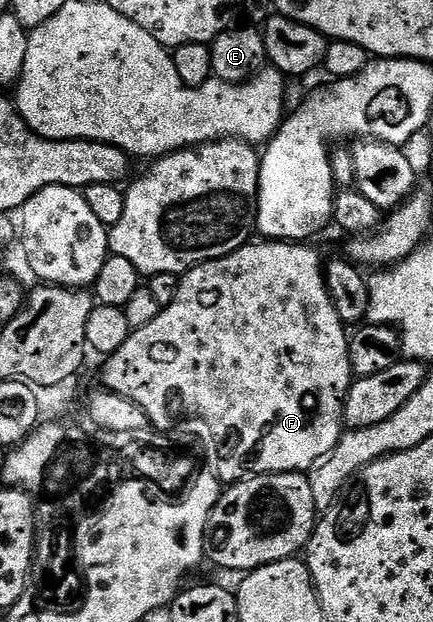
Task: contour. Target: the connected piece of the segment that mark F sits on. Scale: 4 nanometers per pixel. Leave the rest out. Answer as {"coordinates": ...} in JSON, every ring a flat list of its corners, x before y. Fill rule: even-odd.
{"coordinates":[[252,241,232,255,200,263,182,276,173,305,162,308,159,315,149,321,149,325,134,328,125,345,106,356,102,386,133,401,146,413,147,421,160,429,170,428,167,426,174,421,175,414,179,411,179,399,183,399,185,406,192,407,199,414,200,421,207,426,207,431,213,438,227,439,227,451,231,454,231,471,236,480,246,479,250,475,275,475,279,471,307,473,331,454,345,430,343,403,353,382,348,342,348,328,341,321,341,317,337,317,337,309,327,292,324,256,319,256,311,245,303,241]]}

